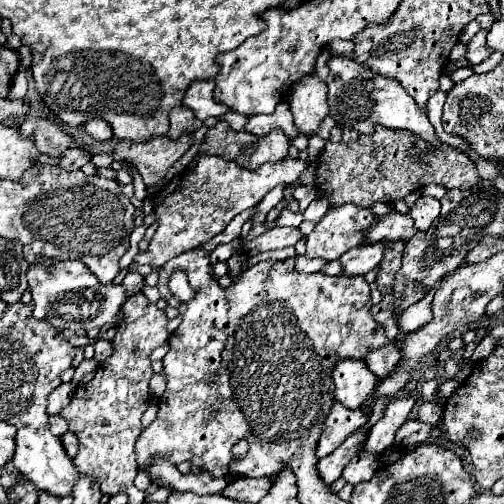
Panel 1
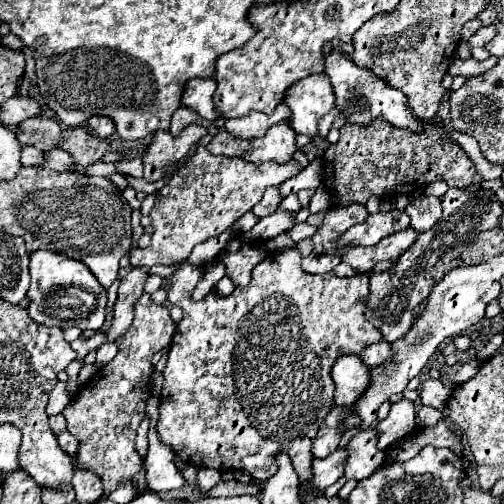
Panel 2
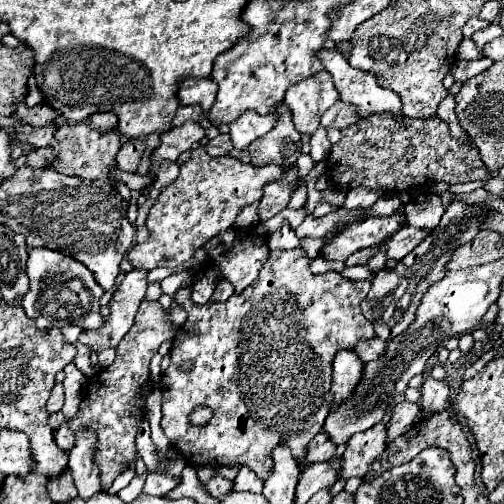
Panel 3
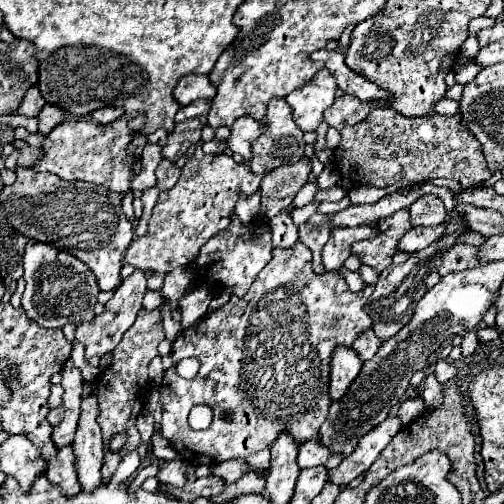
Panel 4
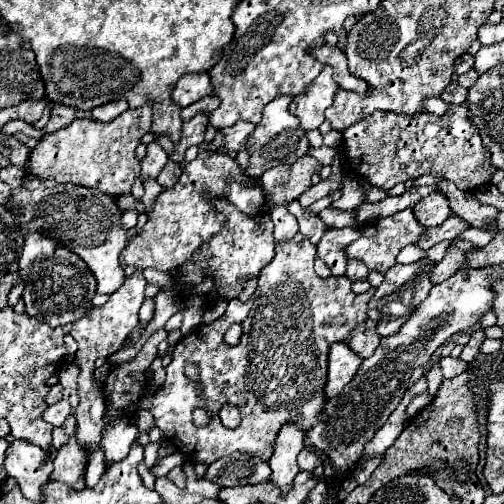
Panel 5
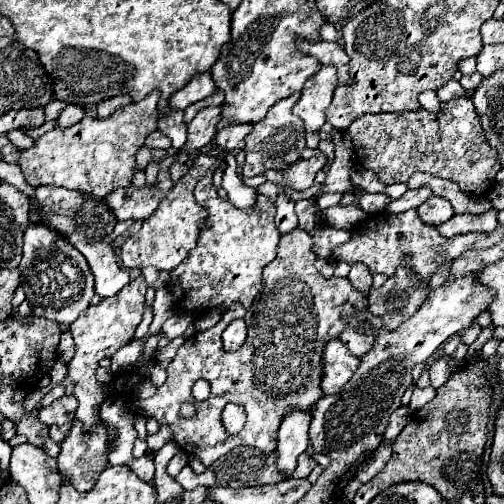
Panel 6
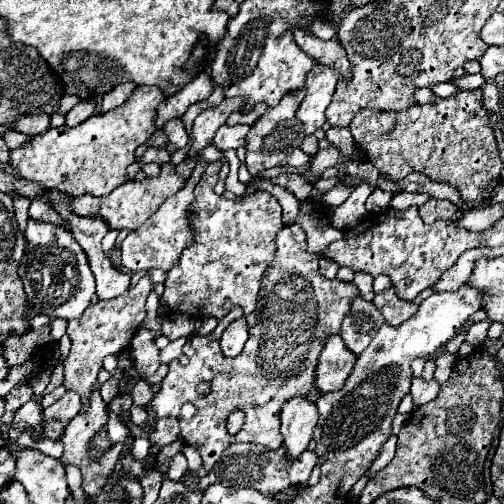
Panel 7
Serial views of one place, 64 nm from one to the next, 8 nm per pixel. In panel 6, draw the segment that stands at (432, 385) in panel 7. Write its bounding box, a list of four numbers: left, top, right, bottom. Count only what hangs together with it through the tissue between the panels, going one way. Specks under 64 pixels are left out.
[410,386,436,410]

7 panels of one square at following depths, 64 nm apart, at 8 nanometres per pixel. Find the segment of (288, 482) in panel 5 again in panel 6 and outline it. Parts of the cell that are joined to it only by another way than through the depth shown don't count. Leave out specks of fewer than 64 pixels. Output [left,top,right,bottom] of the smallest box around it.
[278,408,312,474]

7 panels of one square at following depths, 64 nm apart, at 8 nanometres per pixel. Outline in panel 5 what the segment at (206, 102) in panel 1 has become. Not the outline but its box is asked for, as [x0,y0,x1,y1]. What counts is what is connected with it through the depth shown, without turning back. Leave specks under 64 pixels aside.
[172,72,214,108]

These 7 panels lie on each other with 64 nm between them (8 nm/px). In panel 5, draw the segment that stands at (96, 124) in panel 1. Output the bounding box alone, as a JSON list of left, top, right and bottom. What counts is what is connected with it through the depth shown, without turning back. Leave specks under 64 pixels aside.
[92,100,128,122]

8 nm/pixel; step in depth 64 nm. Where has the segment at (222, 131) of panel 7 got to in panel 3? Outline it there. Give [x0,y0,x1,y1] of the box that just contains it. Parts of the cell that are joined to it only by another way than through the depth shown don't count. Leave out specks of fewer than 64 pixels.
[230,112,276,152]

